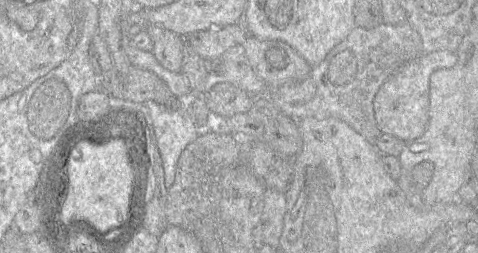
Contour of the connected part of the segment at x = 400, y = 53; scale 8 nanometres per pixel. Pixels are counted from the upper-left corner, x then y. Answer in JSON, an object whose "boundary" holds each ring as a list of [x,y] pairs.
{"boundary":[[[408,21],[398,25],[383,22],[371,29],[355,26],[321,63],[312,67],[306,79],[270,90],[270,98],[282,113],[296,122],[306,117],[337,118],[375,146],[382,133],[373,109],[377,91],[401,66],[422,54],[421,36]]]}

